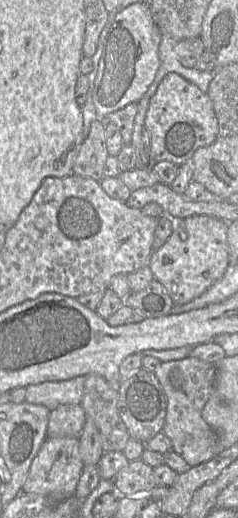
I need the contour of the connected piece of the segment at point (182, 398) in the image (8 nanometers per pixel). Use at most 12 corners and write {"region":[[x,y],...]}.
{"region":[[194,357],[154,371],[167,398],[162,432],[190,467],[220,453],[202,418],[215,363]]}

